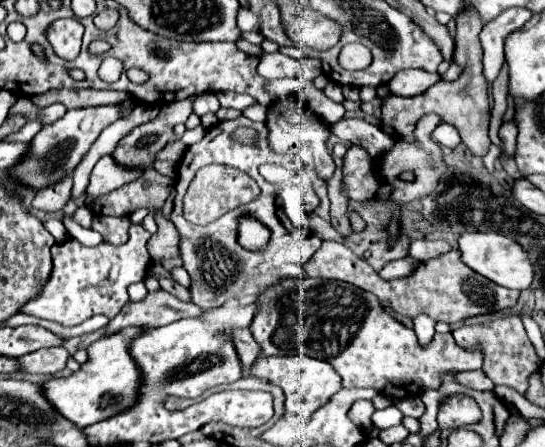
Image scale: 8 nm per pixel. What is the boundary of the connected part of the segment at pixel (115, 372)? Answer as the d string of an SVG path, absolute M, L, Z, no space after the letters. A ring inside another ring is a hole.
M125 328L119 334L105 336L93 342L87 348L87 354L89 354L87 362L83 362L77 372L71 372L71 376L53 378L41 384L45 400L59 414L63 414L63 418L71 420L77 428L95 424L95 420L111 418L117 412L129 408L137 398L139 370L135 368L135 362L127 352L127 344L141 332L143 332L141 328Z

